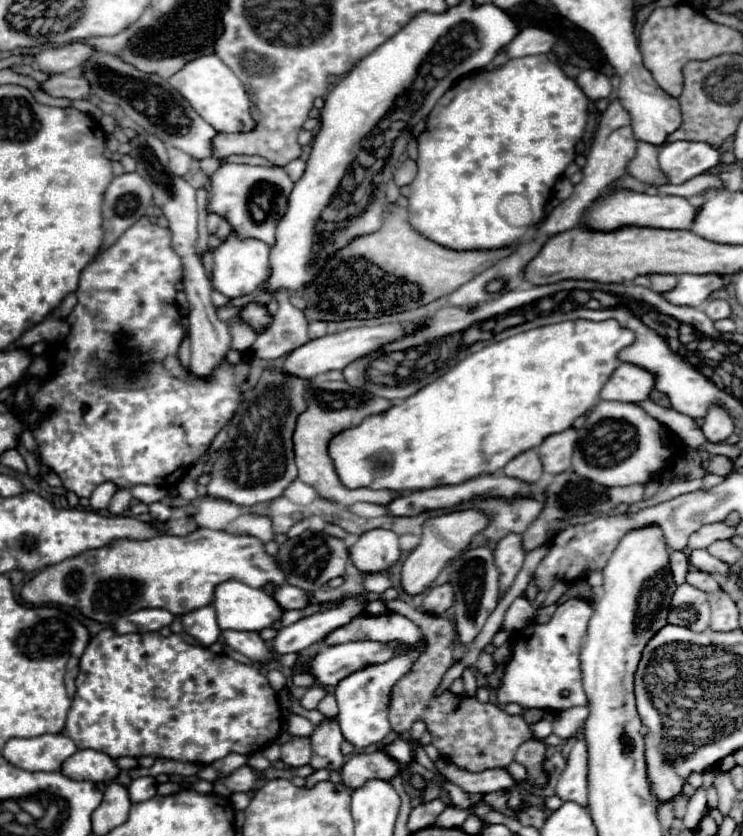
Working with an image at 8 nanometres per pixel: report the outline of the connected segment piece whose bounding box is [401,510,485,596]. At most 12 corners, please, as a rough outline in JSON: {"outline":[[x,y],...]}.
{"outline":[[477,510],[427,520],[401,570],[405,594],[435,582],[485,526]]}

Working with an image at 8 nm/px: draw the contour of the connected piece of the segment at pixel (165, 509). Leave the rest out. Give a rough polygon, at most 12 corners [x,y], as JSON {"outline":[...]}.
{"outline":[[163,502],[149,506],[151,518],[165,522],[173,516],[173,508]]}

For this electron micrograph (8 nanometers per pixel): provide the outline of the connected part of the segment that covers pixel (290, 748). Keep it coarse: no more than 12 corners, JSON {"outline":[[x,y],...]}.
{"outline":[[291,738],[281,760],[291,768],[309,764],[309,738]]}

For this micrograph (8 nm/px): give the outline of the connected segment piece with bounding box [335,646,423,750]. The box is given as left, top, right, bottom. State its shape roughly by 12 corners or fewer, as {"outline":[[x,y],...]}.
{"outline":[[423,646],[337,684],[339,720],[355,748],[391,732],[389,690]]}

